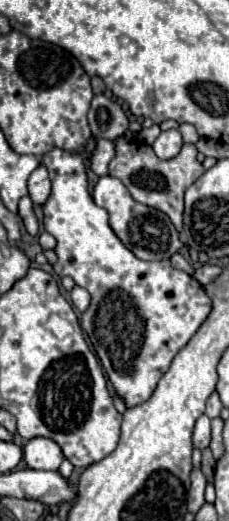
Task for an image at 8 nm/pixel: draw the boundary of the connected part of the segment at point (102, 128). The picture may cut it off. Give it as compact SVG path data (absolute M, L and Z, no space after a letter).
M96 94L90 104L88 122L94 138L116 140L128 130L128 118L120 104L112 102L104 94Z

